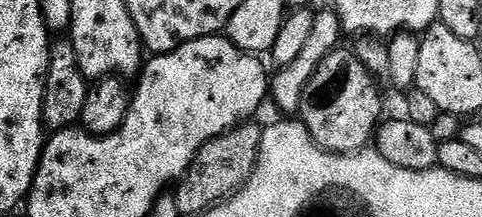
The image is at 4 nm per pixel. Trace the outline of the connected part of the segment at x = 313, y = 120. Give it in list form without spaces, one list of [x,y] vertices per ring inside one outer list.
[[[338,47],[314,71],[298,114],[313,141],[325,153],[354,153],[365,148],[373,140],[381,124],[380,93],[376,90],[377,80],[372,73],[356,58],[351,48]]]

